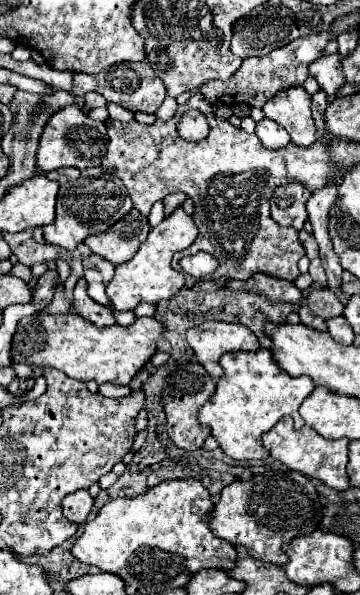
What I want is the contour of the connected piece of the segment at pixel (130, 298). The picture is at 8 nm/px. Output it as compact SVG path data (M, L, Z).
M176 208L176 212L168 218L164 218L158 226L154 226L148 234L148 238L140 244L138 252L134 254L132 260L118 264L114 268L114 278L110 280L106 294L110 298L110 306L118 312L122 310L134 310L136 304L140 302L160 302L160 300L170 300L184 288L184 274L176 272L170 262L172 256L184 248L188 248L198 236L198 228L182 208Z

